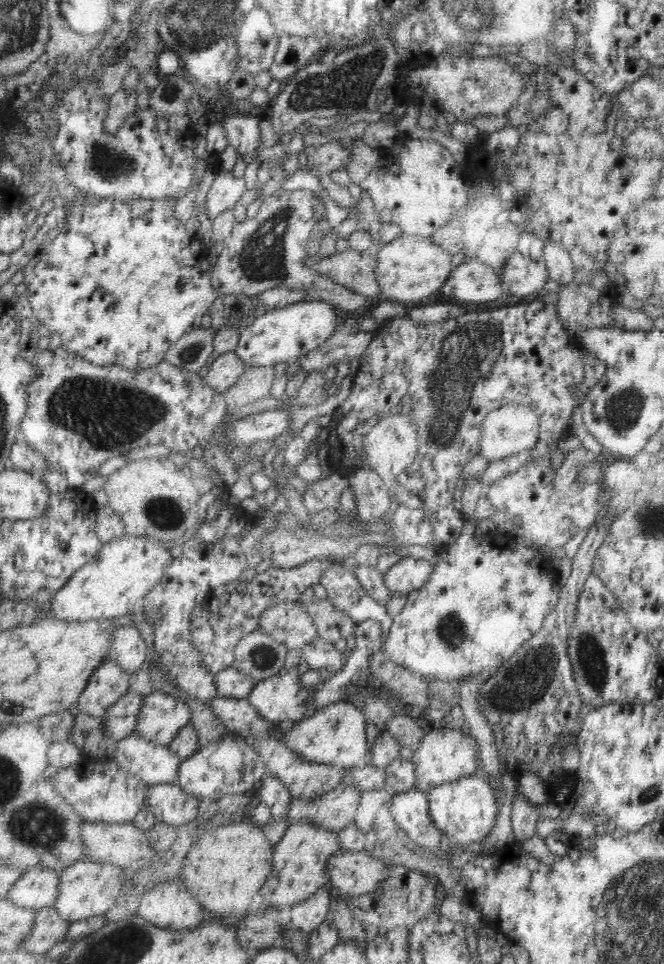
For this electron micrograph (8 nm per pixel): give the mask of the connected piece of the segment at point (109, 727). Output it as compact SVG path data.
M127 693L114 706L110 706L103 715L106 734L119 742L134 733L143 700L138 694Z

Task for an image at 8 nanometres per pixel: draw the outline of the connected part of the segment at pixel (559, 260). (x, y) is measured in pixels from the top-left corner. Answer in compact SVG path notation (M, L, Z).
M545 241L542 259L546 263L550 283L560 286L572 282L575 266L569 252L562 248L562 244Z

